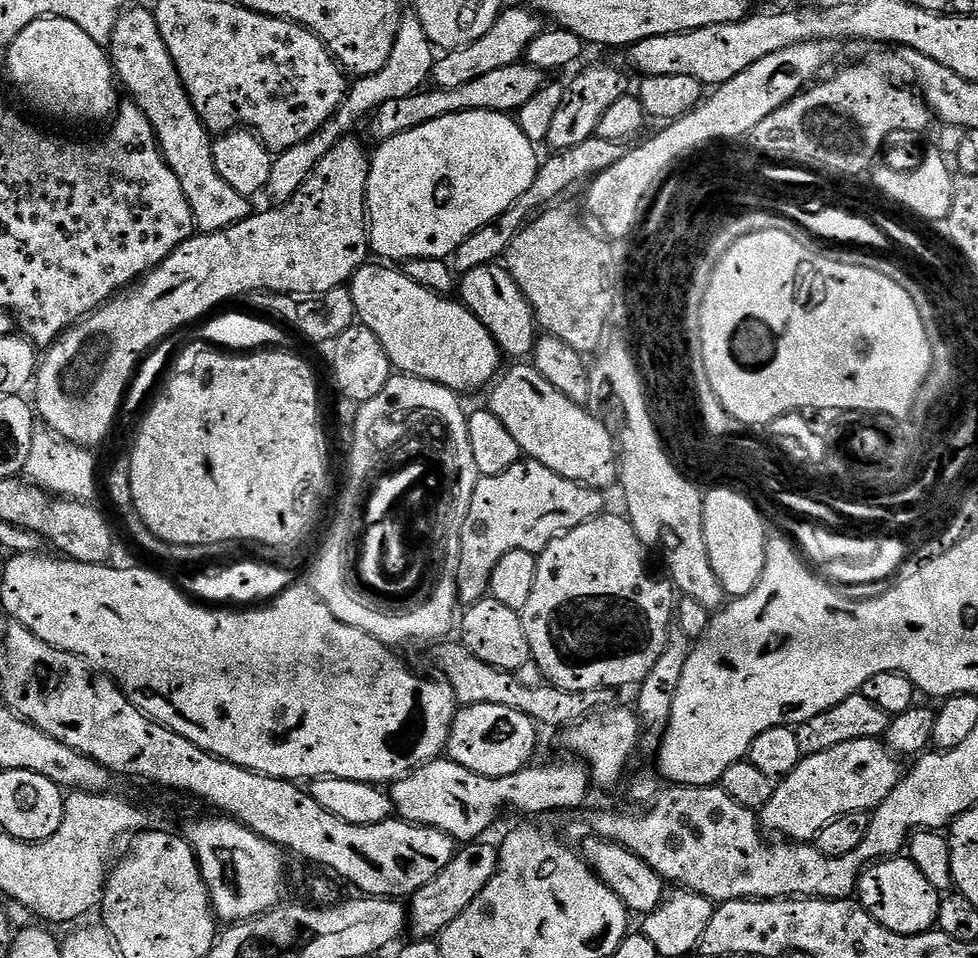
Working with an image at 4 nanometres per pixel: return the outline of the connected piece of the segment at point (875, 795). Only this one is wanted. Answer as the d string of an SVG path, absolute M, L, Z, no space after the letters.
M855 740L842 742L842 746L834 746L830 750L822 750L822 754L804 756L800 765L791 774L776 784L770 802L760 809L758 819L765 829L777 832L777 837L788 842L812 842L828 823L842 814L855 812L871 813L888 797L890 790L898 786L902 775L901 761L880 740Z

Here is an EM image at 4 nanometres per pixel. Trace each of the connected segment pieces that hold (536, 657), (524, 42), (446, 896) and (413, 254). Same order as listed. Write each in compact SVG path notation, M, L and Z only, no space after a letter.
M601 514L569 532L564 532L551 540L544 551L539 553L536 562L536 577L534 578L534 590L530 590L530 599L526 602L523 612L520 613L522 626L526 630L526 642L530 642L532 660L544 671L545 681L551 682L557 688L563 688L566 692L600 692L604 688L628 688L643 684L644 679L654 670L662 650L668 644L668 634L674 624L674 588L671 583L655 584L648 577L644 569L644 553L646 548L640 543L636 532L632 529L629 519L623 515L608 516Z
M505 7L494 26L490 26L490 30L482 34L482 38L461 48L445 51L437 59L432 66L431 83L437 88L453 88L466 82L474 82L474 78L482 78L482 74L490 74L490 70L502 70L502 66L521 63L530 42L538 38L538 34L545 31L545 28L545 21L531 7Z
M468 842L457 847L450 866L446 866L446 870L442 870L442 874L430 878L430 882L426 882L426 886L422 886L422 890L418 890L407 901L406 928L409 933L412 932L411 935L415 939L427 940L439 937L444 928L450 926L450 922L454 922L454 918L458 918L458 914L462 914L462 910L466 910L466 906L470 906L470 902L474 902L474 898L478 898L478 894L482 894L486 882L490 882L490 878L496 872L498 855L495 843L484 843Z
M503 112L446 114L442 118L434 118L434 122L426 122L414 130L406 130L394 138L385 140L377 148L380 149L371 153L368 165L368 243L371 251L375 255L377 252L381 256L377 257L384 262L403 262L414 258L447 260L454 254L454 250L458 250L458 246L462 246L462 242L466 242L466 238L470 238L470 234L474 234L474 230L482 230L486 222L494 222L506 210L510 210L510 206L514 206L514 202L518 202L518 198L522 198L526 190L534 186L534 178L541 165L541 161L536 160L537 145L532 144L530 138L526 138L526 134L522 134L519 123L511 115Z

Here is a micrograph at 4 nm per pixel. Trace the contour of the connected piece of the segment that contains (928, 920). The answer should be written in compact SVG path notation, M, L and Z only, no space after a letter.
M885 858L860 875L858 902L883 927L903 936L917 936L936 928L941 893L926 882L922 870L907 858Z

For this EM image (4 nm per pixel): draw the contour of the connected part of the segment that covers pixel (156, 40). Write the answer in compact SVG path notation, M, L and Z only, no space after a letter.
M129 6L118 18L110 41L112 71L119 87L129 92L131 103L138 106L150 122L170 170L182 184L182 194L190 204L190 214L197 233L221 232L253 215L253 201L238 194L234 186L226 186L222 174L214 166L212 140L198 118L174 66L162 36L158 34L156 17L144 8Z

